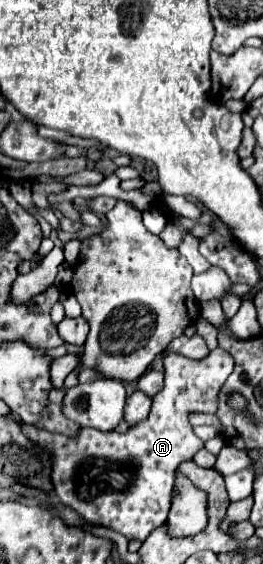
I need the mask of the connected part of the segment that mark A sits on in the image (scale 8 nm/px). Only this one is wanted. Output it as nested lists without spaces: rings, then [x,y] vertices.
[[[213,349],[205,359],[187,359],[179,353],[171,353],[171,351],[163,351],[163,367],[165,367],[165,387],[153,397],[153,405],[151,405],[151,411],[149,411],[149,417],[139,421],[137,425],[133,425],[127,433],[117,433],[117,431],[109,431],[109,433],[103,433],[99,429],[83,429],[77,437],[63,437],[63,435],[51,435],[49,431],[37,431],[37,427],[31,427],[27,423],[23,423],[23,427],[27,427],[27,435],[31,435],[33,439],[39,439],[39,443],[47,443],[47,447],[51,447],[51,455],[55,455],[55,471],[53,471],[53,479],[55,479],[55,493],[59,497],[59,501],[63,505],[69,505],[71,509],[75,509],[79,515],[83,515],[89,523],[97,523],[97,525],[103,525],[103,527],[111,527],[115,529],[117,533],[121,533],[123,537],[127,537],[129,541],[131,539],[137,539],[137,541],[145,541],[147,535],[161,527],[165,521],[167,521],[167,513],[169,513],[169,507],[171,507],[171,491],[173,491],[173,471],[183,463],[183,461],[191,461],[193,455],[203,449],[203,441],[193,433],[193,427],[189,423],[189,415],[191,413],[217,413],[217,397],[219,397],[219,391],[225,383],[225,379],[231,375],[233,371],[233,359],[231,355],[227,355],[227,351],[219,351]]]

